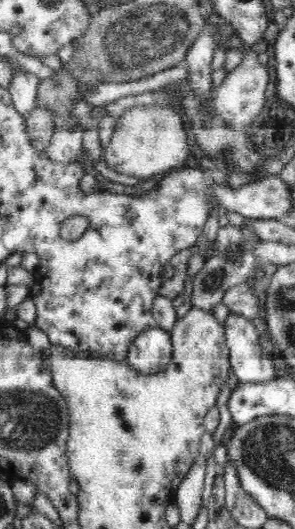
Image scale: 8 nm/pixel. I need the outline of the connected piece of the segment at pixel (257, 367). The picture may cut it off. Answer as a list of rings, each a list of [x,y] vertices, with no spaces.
[[[241,315],[228,316],[224,329],[229,362],[238,382],[270,382],[276,379],[276,368],[271,356],[262,348],[251,321]]]

